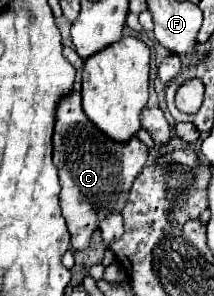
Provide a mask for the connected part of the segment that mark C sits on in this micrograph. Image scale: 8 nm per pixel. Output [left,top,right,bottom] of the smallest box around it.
[54,47,148,251]

